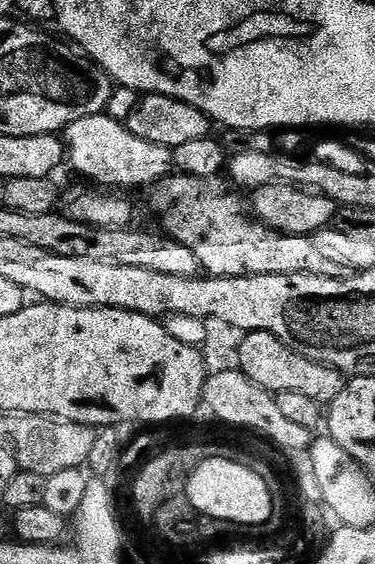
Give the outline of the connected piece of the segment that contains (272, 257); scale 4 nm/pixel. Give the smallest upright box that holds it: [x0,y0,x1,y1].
[147,174,350,280]

